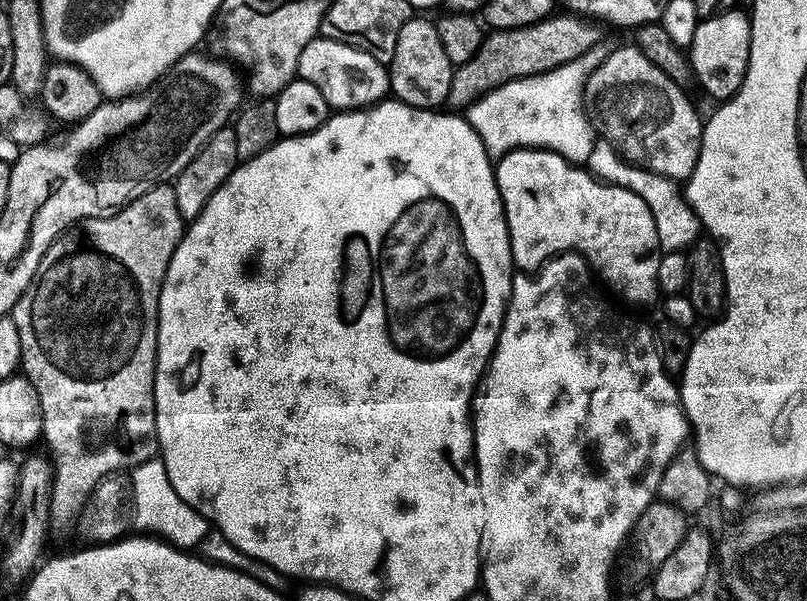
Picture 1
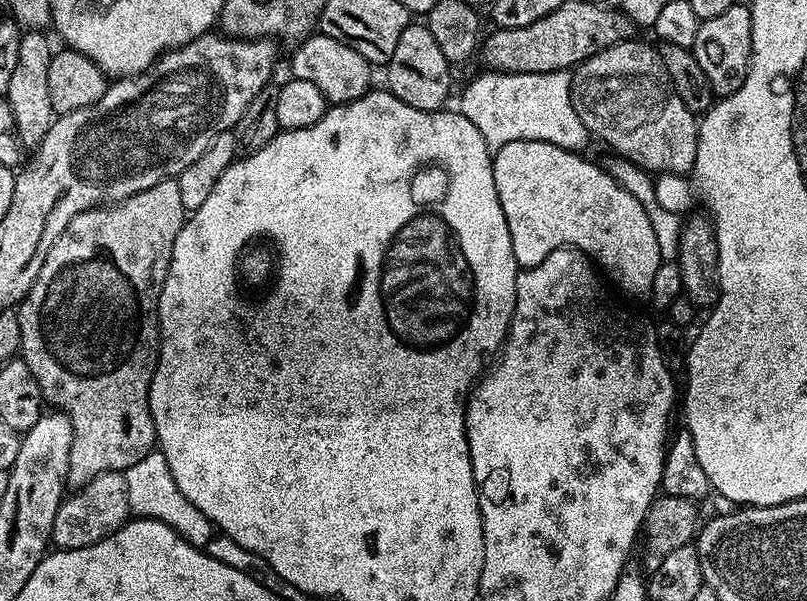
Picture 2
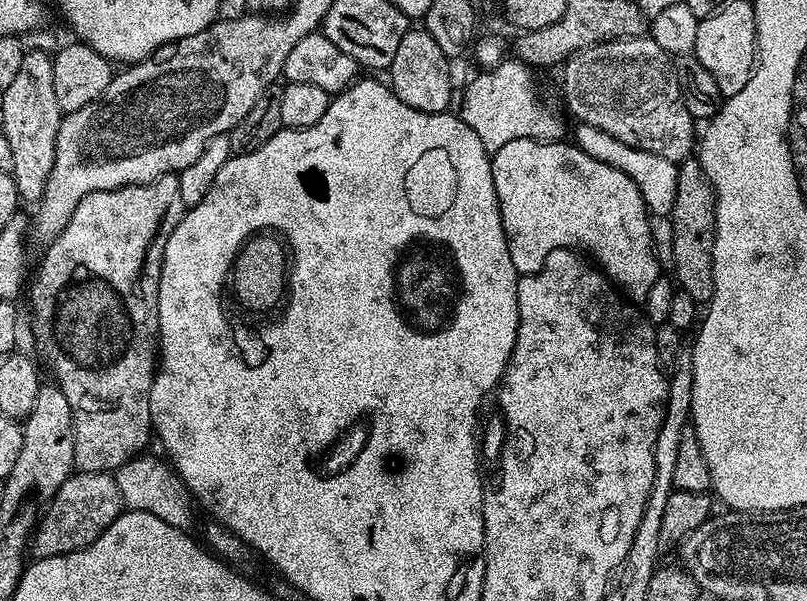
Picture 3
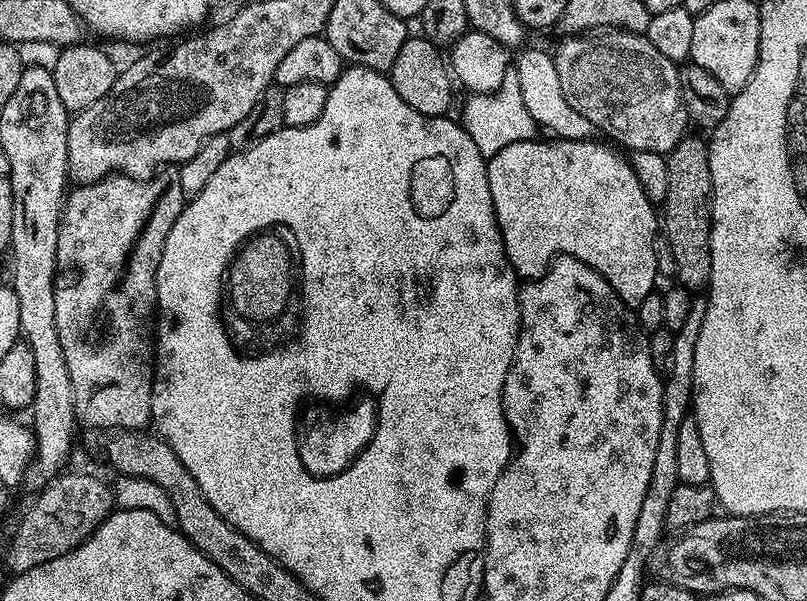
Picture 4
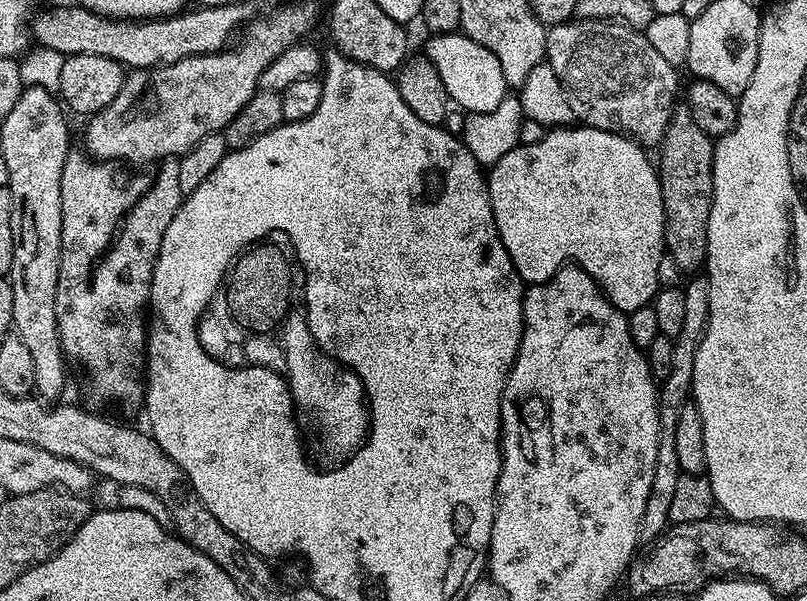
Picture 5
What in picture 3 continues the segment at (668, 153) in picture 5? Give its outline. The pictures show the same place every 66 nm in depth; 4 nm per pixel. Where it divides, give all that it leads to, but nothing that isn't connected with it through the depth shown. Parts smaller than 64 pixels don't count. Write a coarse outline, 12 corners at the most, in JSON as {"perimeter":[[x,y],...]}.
{"perimeter":[[681,160],[670,215],[679,291],[714,294],[716,192]]}

